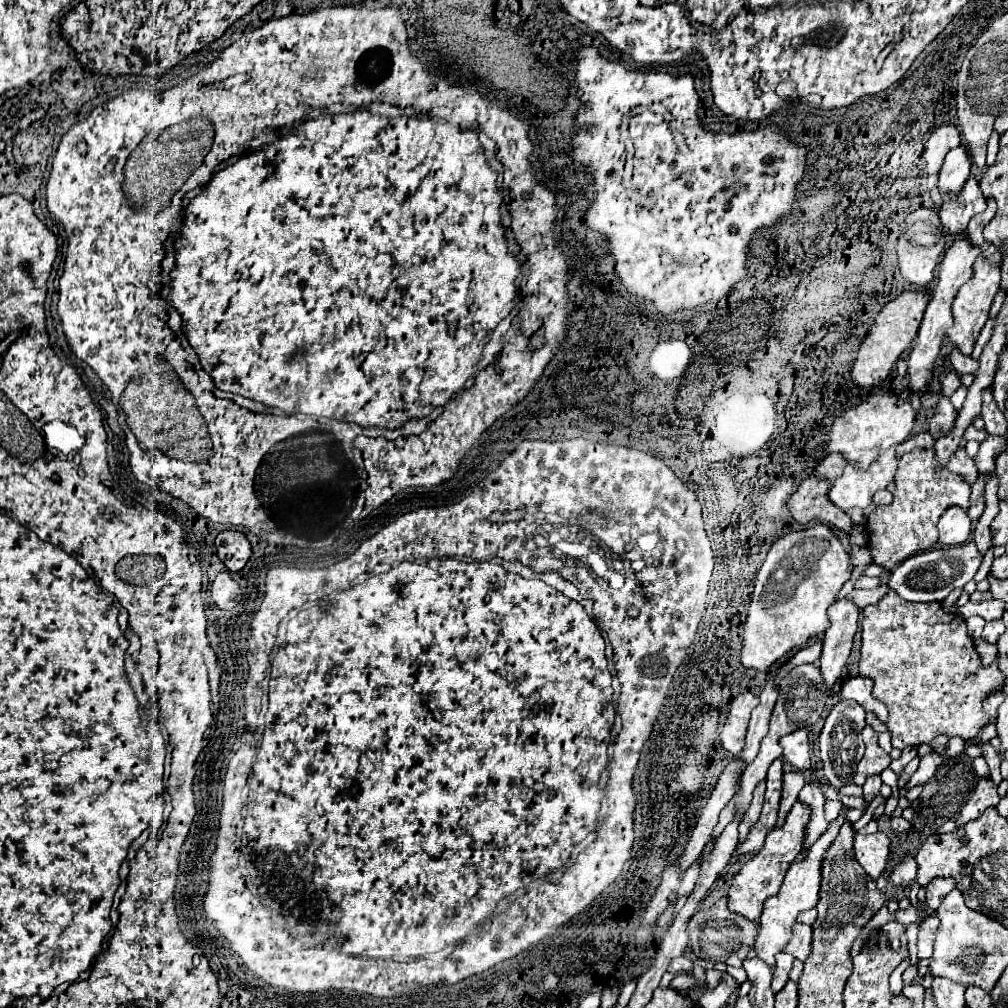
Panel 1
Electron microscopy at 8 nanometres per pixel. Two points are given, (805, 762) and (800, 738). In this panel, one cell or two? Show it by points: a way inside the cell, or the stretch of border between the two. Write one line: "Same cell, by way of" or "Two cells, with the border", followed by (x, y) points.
Same cell, by way of (793, 745)

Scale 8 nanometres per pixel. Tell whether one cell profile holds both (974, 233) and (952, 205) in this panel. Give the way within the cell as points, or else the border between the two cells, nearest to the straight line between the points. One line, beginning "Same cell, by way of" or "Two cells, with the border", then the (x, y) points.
Two cells, with the border (966, 237), (966, 231), (968, 225), (970, 224), (971, 218), (973, 218), (973, 216), (979, 215), (981, 212), (984, 212), (986, 210), (987, 199)

